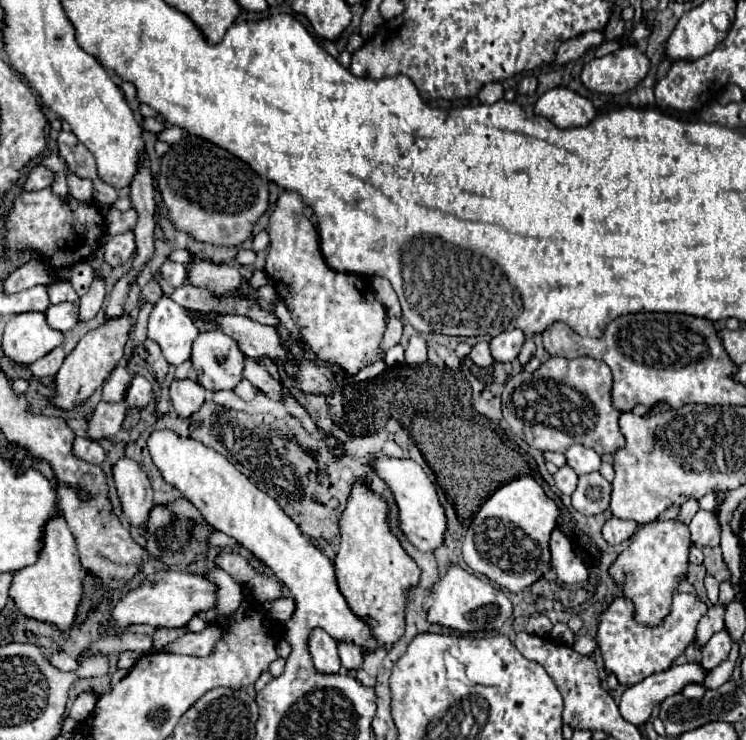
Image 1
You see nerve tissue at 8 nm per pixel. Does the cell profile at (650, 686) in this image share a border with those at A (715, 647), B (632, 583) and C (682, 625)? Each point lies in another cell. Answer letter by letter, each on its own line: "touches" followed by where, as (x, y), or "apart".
A: touches (703, 668)
B: apart
C: touches (649, 676)

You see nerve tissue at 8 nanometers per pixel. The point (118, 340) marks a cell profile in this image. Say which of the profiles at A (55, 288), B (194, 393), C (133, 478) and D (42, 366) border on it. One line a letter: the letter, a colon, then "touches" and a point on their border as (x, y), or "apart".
A: apart
B: apart
C: apart
D: touches (60, 367)

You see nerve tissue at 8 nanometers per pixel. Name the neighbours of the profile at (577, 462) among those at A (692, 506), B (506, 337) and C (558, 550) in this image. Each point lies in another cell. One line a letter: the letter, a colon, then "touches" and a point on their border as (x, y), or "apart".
A: apart
B: apart
C: apart

